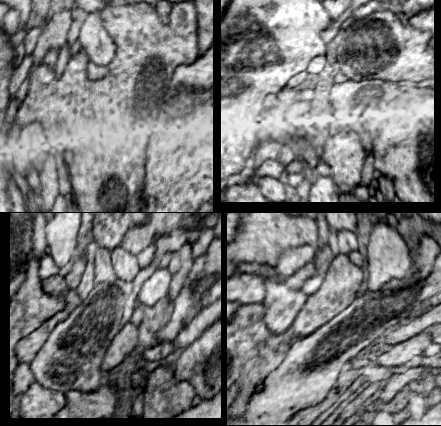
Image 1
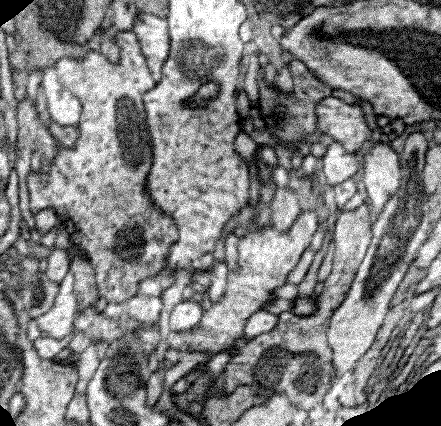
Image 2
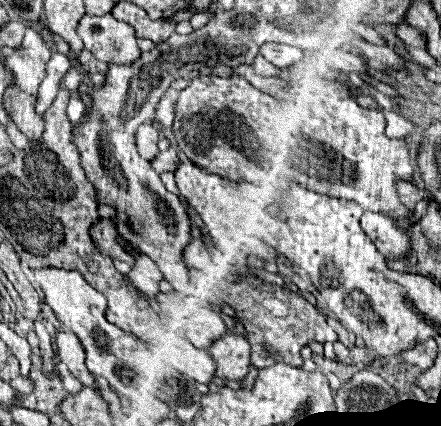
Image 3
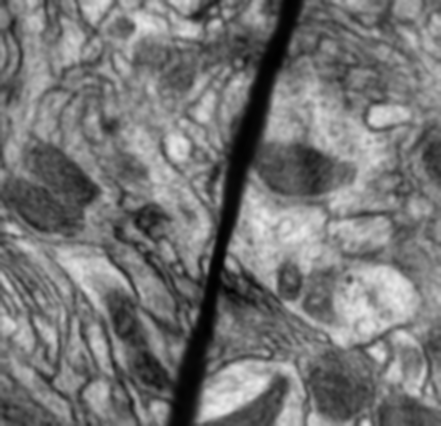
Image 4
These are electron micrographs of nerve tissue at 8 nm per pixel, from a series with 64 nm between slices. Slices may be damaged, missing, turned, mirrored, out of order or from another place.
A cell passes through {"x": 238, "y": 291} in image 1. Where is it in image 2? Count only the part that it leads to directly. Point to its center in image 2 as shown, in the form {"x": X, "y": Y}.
{"x": 278, "y": 304}

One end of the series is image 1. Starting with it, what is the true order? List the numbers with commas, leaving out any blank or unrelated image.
1, 2, 4, 3

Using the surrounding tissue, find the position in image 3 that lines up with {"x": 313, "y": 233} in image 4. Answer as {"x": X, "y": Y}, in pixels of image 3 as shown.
{"x": 353, "y": 221}

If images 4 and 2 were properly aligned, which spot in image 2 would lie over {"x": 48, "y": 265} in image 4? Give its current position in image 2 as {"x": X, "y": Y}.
{"x": 370, "y": 351}

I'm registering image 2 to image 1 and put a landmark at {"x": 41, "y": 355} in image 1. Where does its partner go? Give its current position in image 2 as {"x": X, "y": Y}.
{"x": 91, "y": 416}

